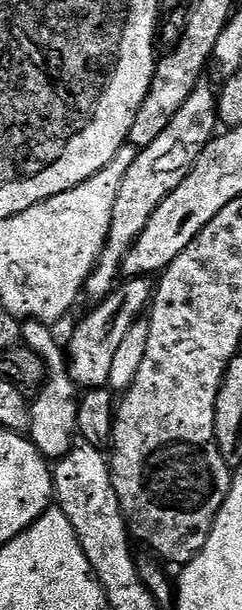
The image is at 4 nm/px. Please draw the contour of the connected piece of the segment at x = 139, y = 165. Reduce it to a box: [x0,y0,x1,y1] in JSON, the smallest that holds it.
[85,85,218,301]

